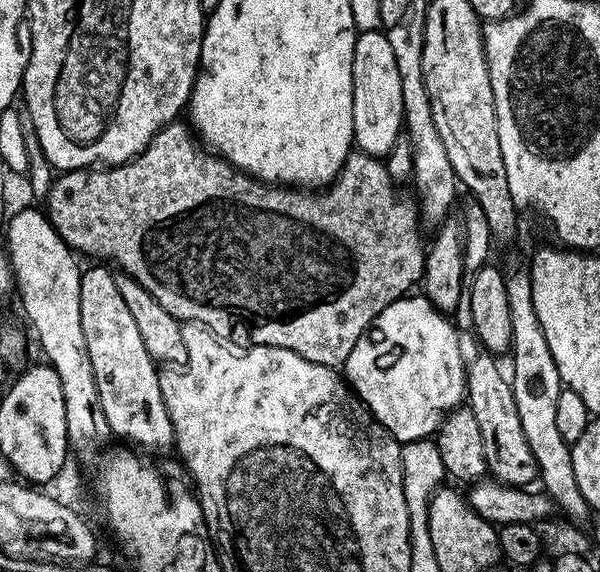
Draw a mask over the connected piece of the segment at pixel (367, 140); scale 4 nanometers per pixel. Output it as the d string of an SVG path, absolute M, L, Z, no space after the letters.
M363 31L356 36L353 47L353 131L355 132L354 148L370 157L386 158L387 152L397 143L404 132L403 104L401 103L401 75L397 75L397 58L389 43L386 32Z

